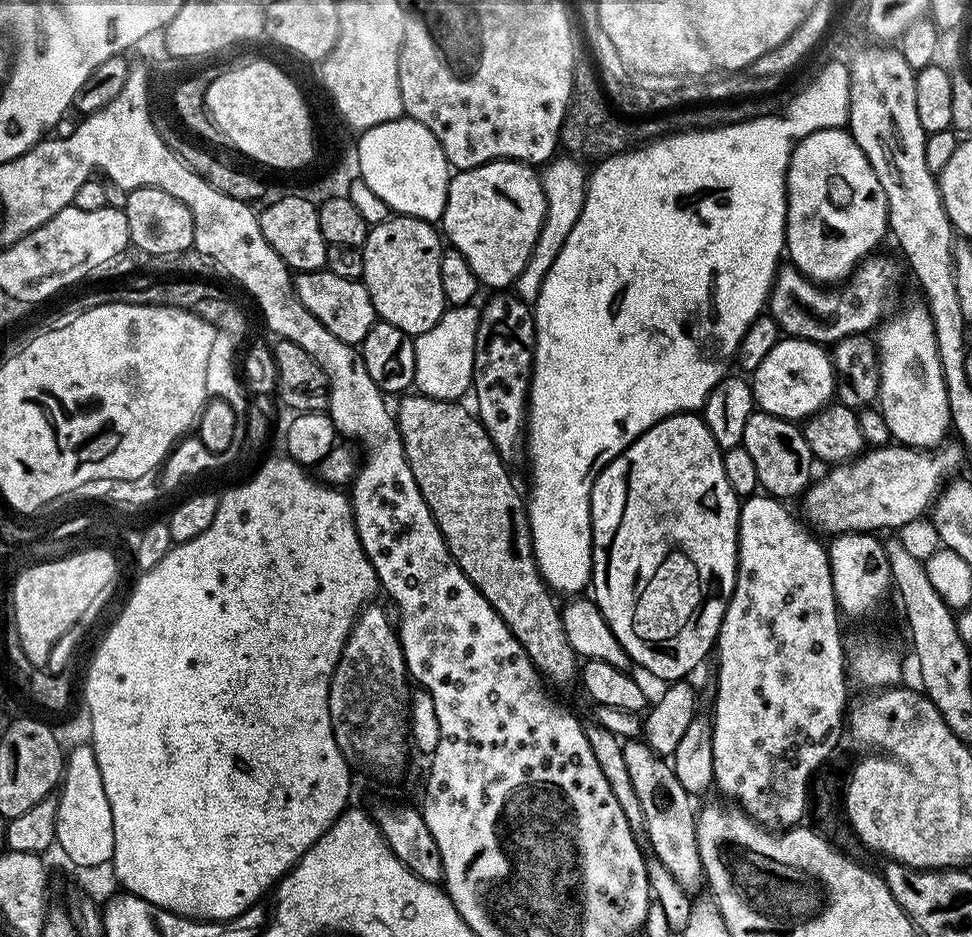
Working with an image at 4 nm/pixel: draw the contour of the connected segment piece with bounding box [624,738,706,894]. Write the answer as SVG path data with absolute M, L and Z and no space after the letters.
M643 739L629 740L624 744L626 754L626 771L638 793L638 803L642 806L642 814L646 814L644 832L648 836L648 844L657 861L664 865L674 876L674 882L687 894L695 894L699 888L705 887L704 867L698 854L698 838L696 837L697 805L692 805L694 796L683 788L675 776L675 770L665 757L659 756Z

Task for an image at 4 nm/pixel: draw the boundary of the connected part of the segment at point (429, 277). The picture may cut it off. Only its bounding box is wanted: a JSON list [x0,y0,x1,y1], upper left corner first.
[360,214,446,338]

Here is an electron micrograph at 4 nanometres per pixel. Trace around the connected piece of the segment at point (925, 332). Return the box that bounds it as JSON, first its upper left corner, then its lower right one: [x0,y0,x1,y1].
[874,302,952,450]

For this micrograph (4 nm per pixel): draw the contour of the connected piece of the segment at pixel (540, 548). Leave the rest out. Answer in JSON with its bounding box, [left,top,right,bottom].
[526,116,794,594]

